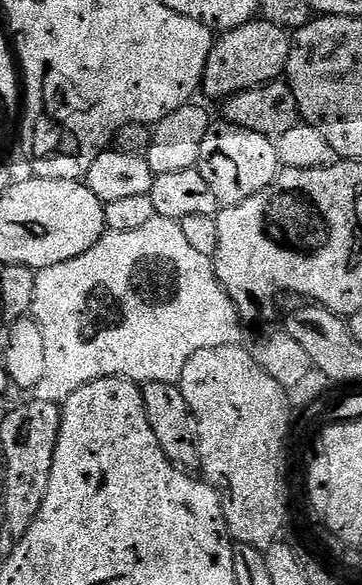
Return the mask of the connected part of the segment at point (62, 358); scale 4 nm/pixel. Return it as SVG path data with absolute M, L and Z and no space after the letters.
M158 217L147 221L147 225L134 229L132 233L106 230L101 240L91 249L87 249L87 253L83 253L63 265L51 265L47 269L38 271L36 277L35 301L31 315L37 321L39 329L42 330L46 354L46 373L35 388L36 401L64 404L71 393L83 389L83 385L87 385L96 379L131 379L138 385L154 383L155 381L180 384L183 377L183 365L187 365L187 361L191 361L191 357L195 357L195 353L199 353L199 349L215 349L219 345L231 345L240 340L241 322L243 322L241 312L237 310L233 298L223 289L223 285L213 268L212 258L203 253L198 253L188 243L181 224L176 219Z

